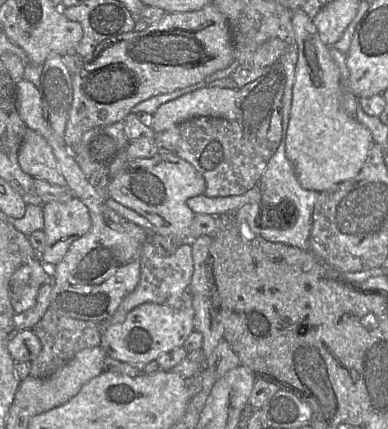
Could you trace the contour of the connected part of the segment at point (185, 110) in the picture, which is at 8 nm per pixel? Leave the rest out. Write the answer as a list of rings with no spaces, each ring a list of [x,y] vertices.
[[[204,87],[170,100],[153,114],[152,128],[163,132],[176,124],[199,116],[236,120],[237,90],[222,87]]]

